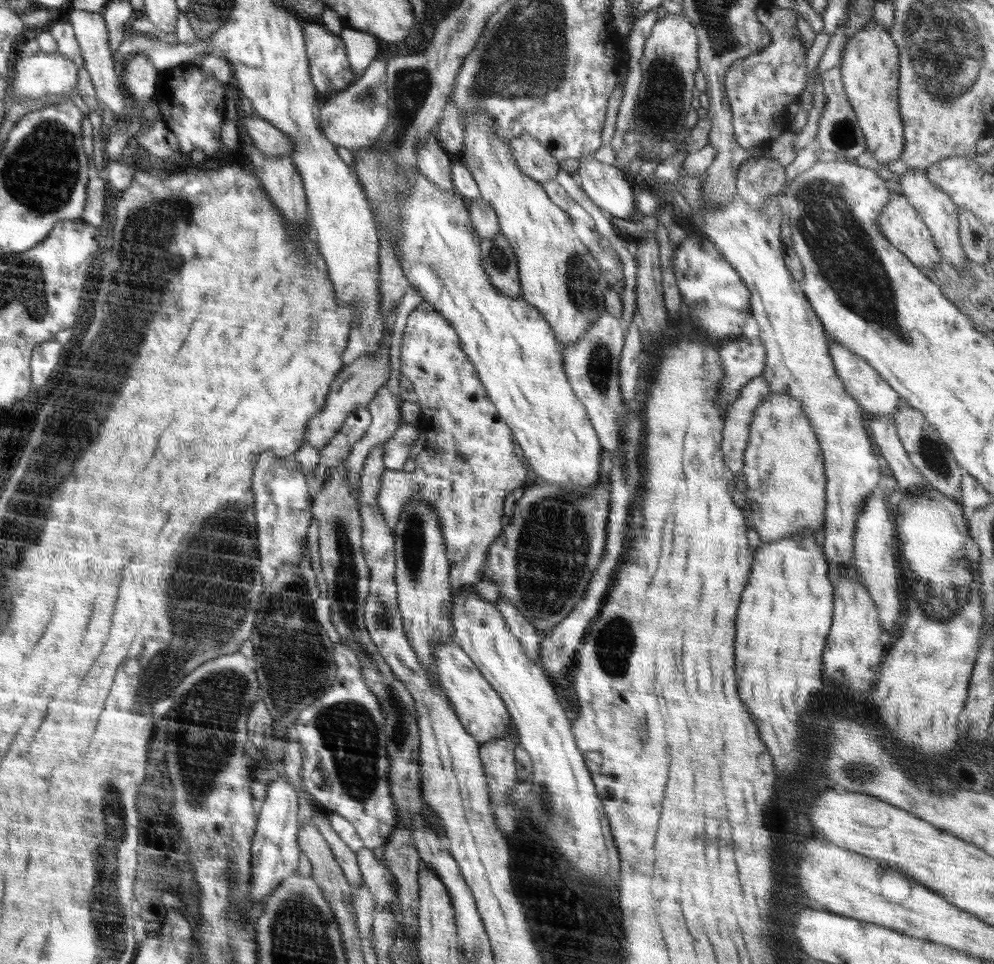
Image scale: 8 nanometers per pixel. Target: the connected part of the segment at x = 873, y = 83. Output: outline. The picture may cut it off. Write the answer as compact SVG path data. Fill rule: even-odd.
M871 21L856 32L844 46L841 80L856 118L866 138L866 151L872 152L880 166L900 158L904 150L904 133L899 111L899 50L884 31Z

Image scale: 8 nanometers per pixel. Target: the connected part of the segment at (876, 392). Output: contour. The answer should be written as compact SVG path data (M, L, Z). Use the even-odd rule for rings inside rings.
M834 338L829 339L830 357L836 369L836 373L840 381L844 384L847 395L856 400L863 412L868 414L884 414L884 416L892 416L903 406L904 401L879 375L878 372L871 368L866 360L856 356L854 352L850 352L846 346L842 346L840 342L836 342Z

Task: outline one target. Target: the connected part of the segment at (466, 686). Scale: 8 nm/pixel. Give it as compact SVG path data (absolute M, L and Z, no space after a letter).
M454 642L439 645L434 651L436 673L440 678L439 685L447 696L447 700L466 732L474 737L478 744L504 738L508 736L508 724L511 716L498 692L482 676L476 665L470 660L466 652L462 651Z

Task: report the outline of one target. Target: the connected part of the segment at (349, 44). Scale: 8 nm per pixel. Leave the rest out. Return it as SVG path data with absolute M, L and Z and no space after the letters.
M345 26L342 30L341 40L346 45L347 56L351 72L357 80L364 74L368 65L377 58L381 43L370 34Z

